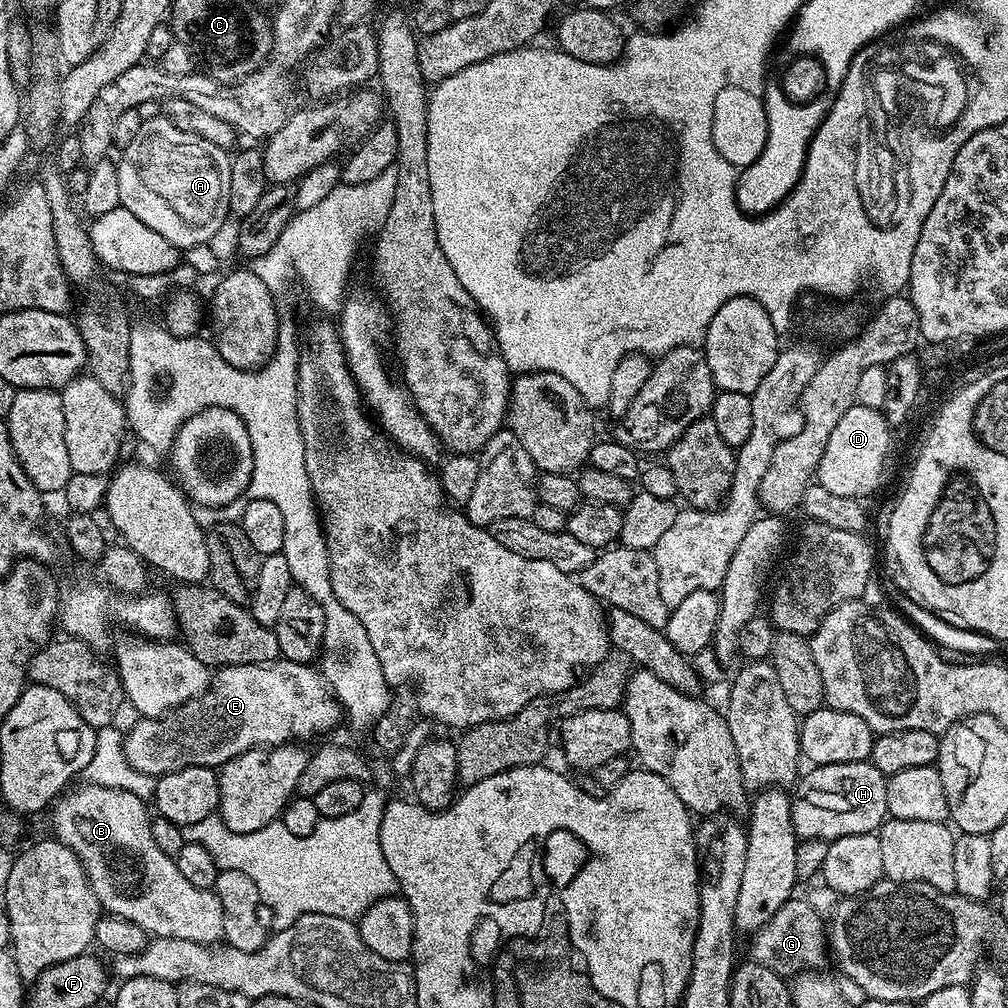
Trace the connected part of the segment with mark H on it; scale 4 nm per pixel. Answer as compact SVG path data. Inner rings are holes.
M868 760L845 764L817 764L808 769L808 773L805 771L797 779L791 793L792 821L800 840L831 842L850 834L876 832L889 819L886 806L888 777Z

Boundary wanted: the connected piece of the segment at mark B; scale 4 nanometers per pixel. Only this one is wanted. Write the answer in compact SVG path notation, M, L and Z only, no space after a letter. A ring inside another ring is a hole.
M87 782L81 788L65 791L51 805L52 828L55 839L60 840L82 862L86 878L105 913L142 926L149 937L186 938L186 942L219 945L224 938L224 915L222 902L218 902L215 891L193 886L178 870L175 859L158 850L154 834L150 834L152 816L150 808L143 804L124 786L111 788L95 782Z

